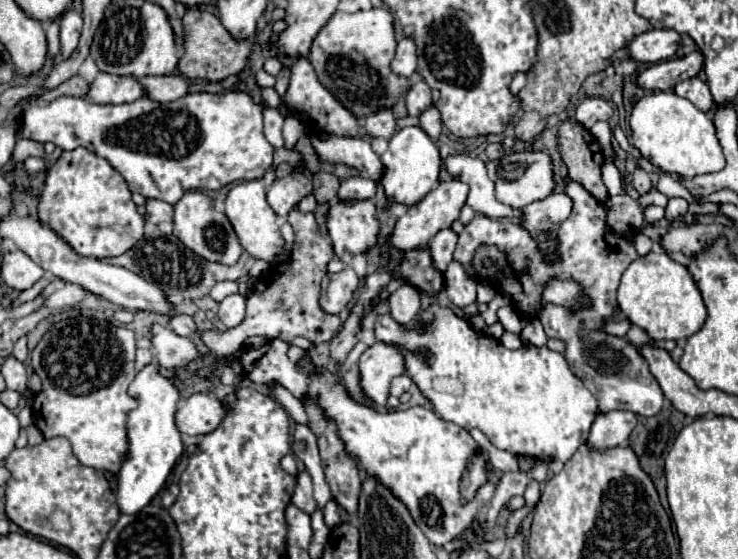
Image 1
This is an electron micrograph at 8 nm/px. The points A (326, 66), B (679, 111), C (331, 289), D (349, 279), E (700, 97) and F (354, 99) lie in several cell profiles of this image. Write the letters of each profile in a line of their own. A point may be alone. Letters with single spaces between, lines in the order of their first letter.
A F
B
C D
E

